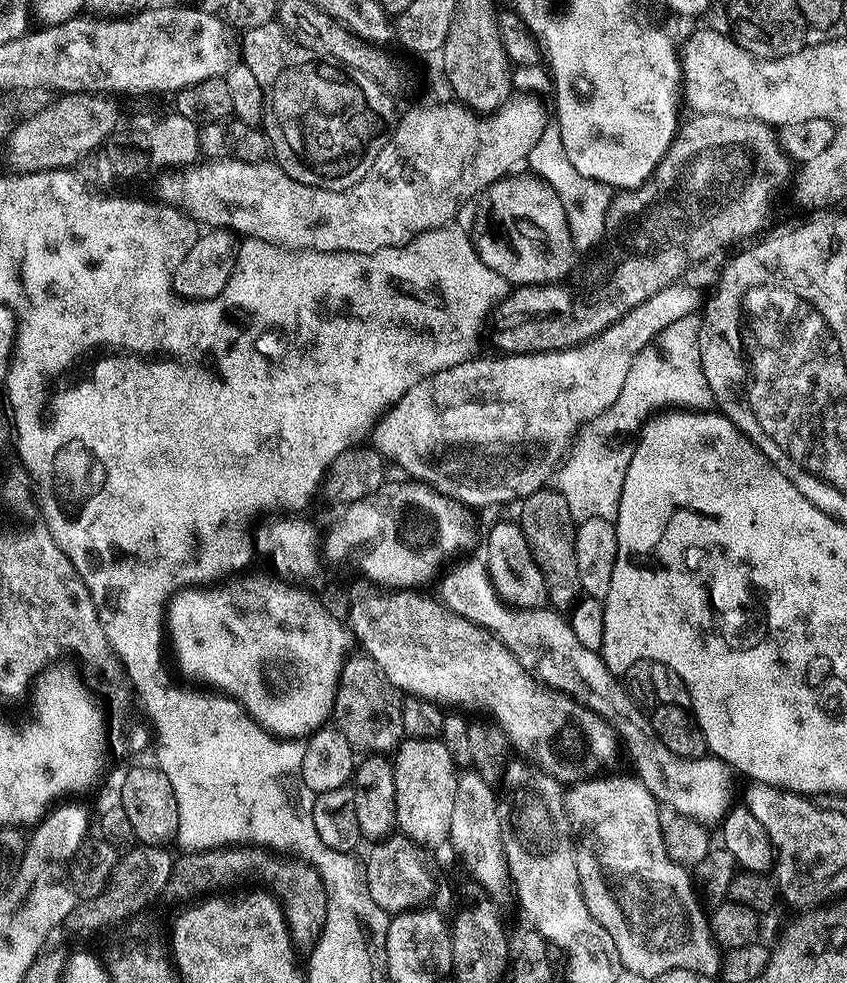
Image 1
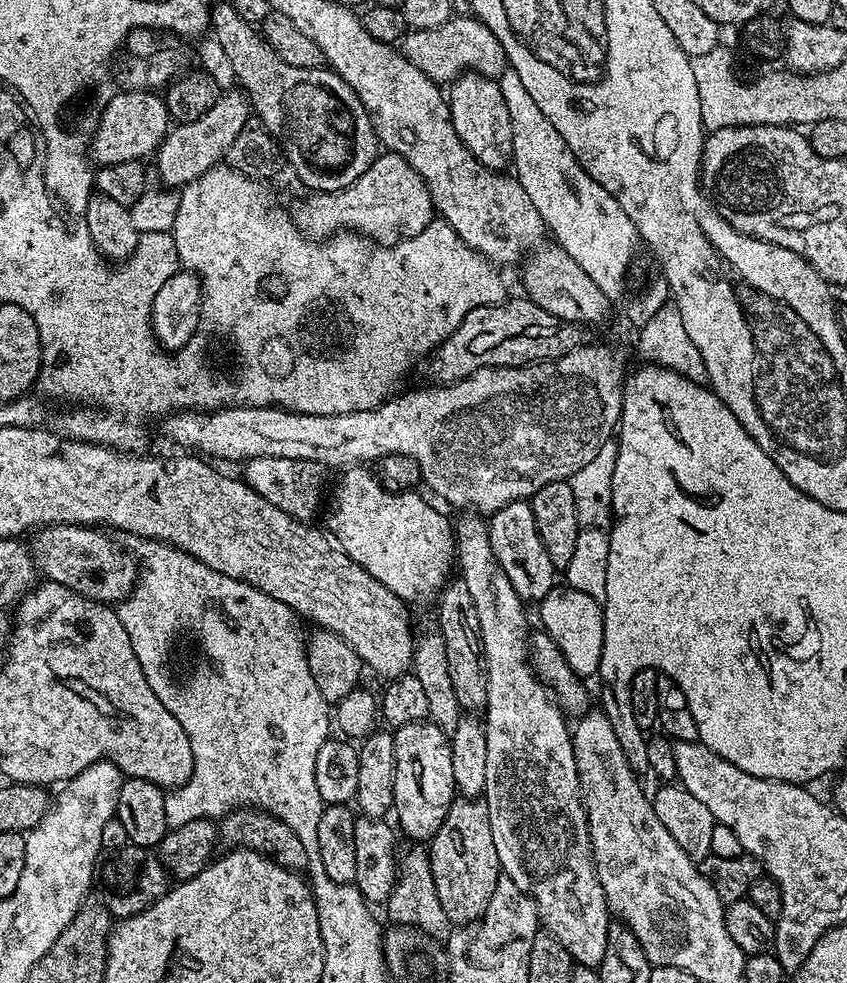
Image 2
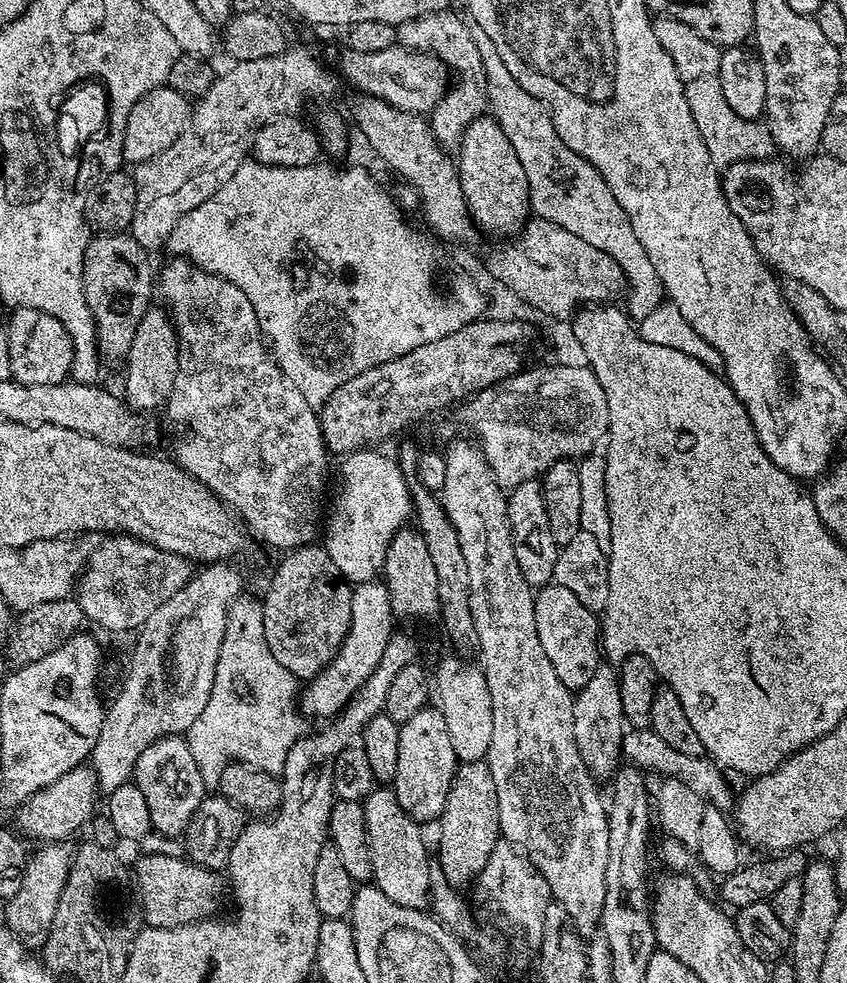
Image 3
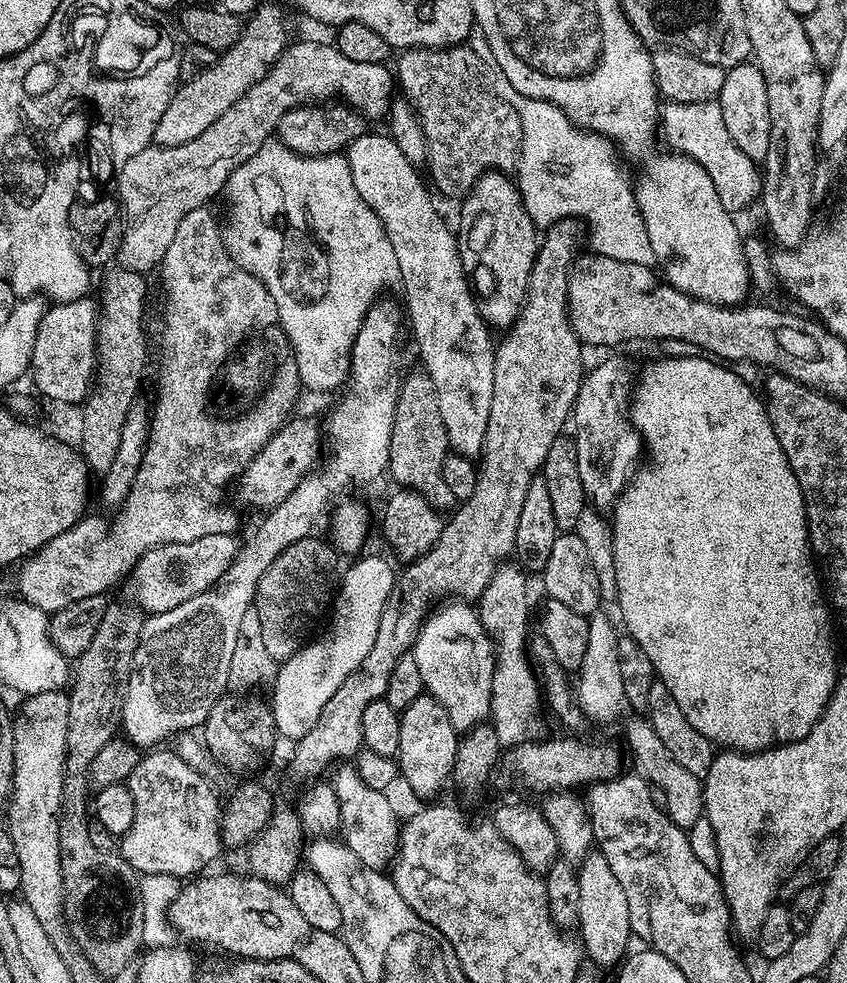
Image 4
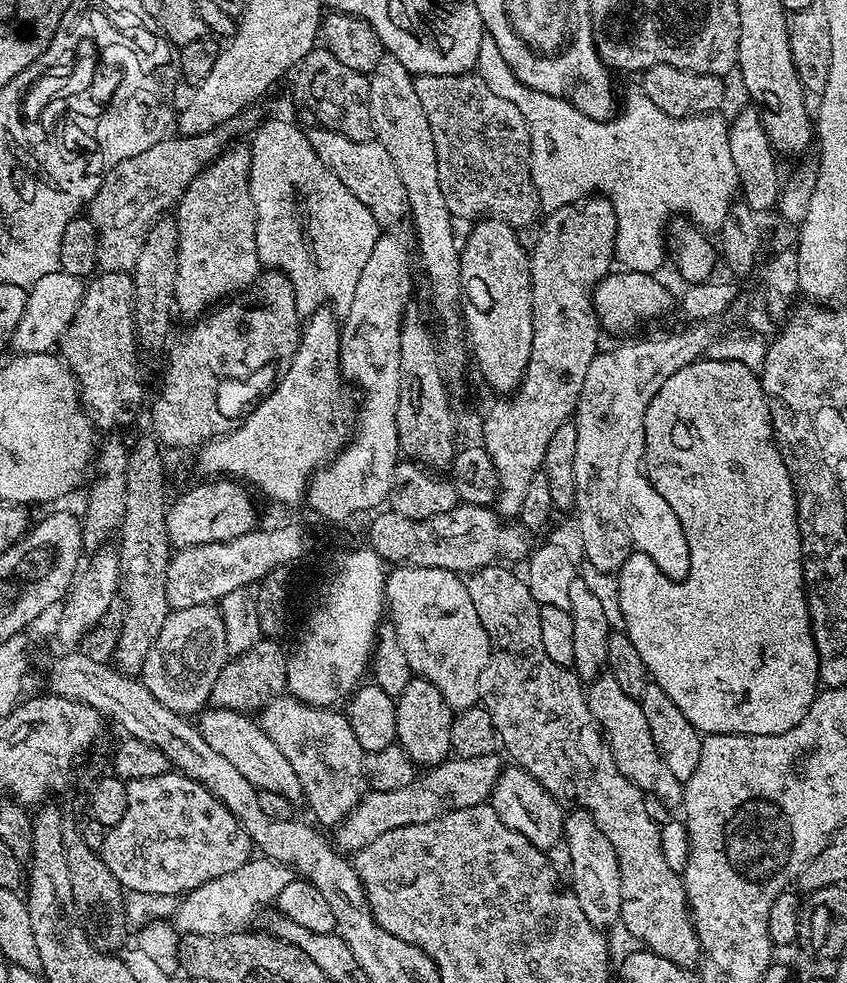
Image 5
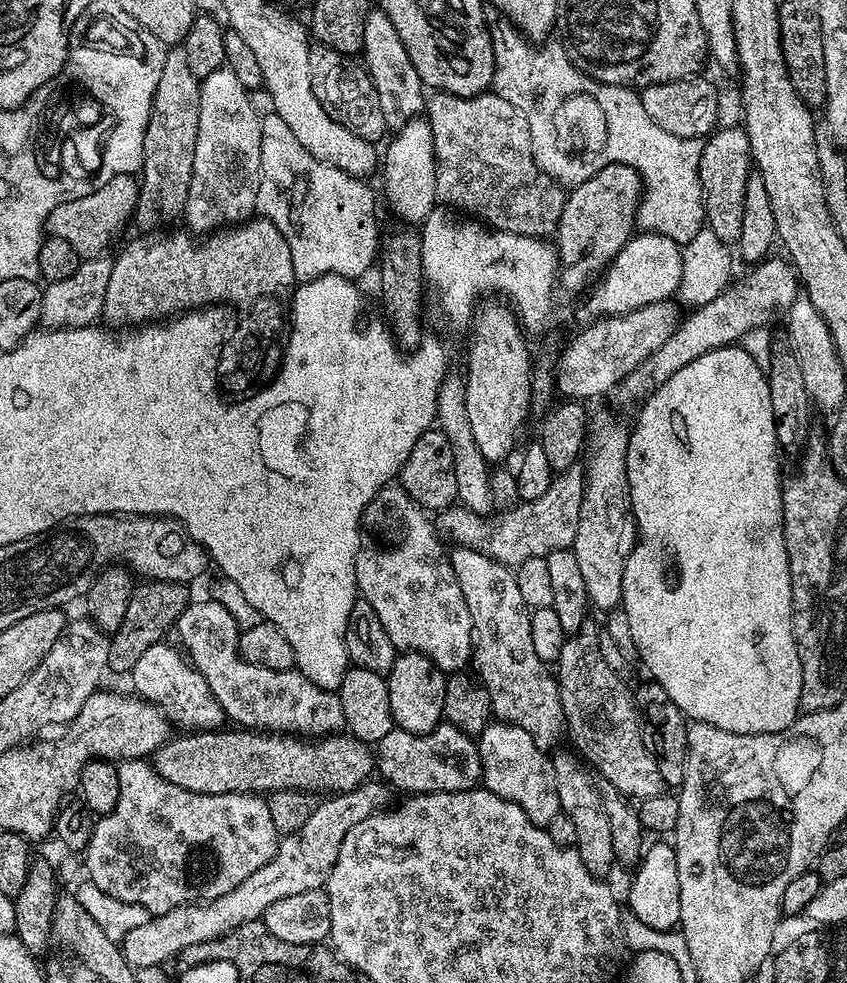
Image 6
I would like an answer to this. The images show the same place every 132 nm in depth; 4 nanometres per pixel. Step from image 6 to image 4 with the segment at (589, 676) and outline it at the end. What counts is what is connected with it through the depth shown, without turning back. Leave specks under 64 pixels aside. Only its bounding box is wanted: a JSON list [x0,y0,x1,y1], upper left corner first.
[623,714,704,830]

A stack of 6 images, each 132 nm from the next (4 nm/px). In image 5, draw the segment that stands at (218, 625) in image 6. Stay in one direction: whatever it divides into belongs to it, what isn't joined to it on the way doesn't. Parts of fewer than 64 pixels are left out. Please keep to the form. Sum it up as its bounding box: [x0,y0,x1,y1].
[258,694,366,830]

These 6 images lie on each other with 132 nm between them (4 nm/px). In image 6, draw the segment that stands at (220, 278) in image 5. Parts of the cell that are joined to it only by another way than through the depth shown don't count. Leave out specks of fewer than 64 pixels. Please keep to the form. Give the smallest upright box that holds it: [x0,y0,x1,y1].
[183,66,262,233]

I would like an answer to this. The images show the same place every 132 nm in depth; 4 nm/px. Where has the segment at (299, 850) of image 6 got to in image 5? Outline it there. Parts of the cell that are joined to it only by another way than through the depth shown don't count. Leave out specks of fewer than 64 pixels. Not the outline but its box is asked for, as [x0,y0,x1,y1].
[174,755,502,936]

